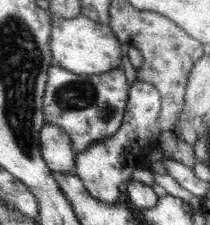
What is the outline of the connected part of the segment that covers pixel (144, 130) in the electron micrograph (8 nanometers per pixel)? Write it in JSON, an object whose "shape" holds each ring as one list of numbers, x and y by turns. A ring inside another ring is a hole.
{"shape":[[136,80,130,86,129,106,126,107,125,121,118,133,113,138,102,139,102,143,94,143,88,150,78,152,75,174,81,176,88,190,102,203,118,203,118,187,133,179,135,169,148,167,145,161,148,143,157,142,162,133,157,120,161,113,161,103,161,93,157,87]]}

